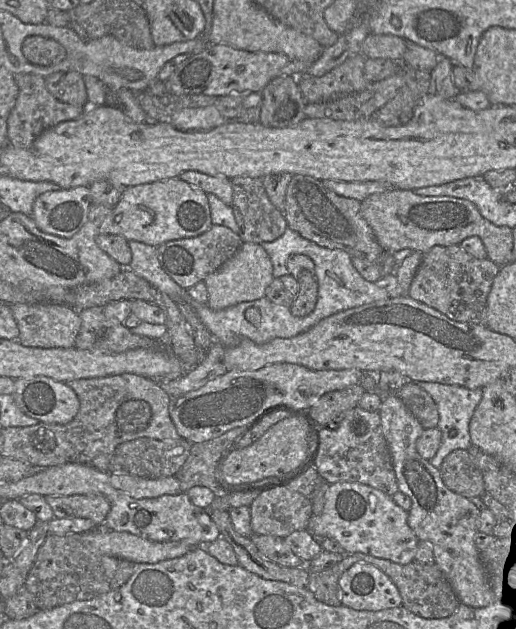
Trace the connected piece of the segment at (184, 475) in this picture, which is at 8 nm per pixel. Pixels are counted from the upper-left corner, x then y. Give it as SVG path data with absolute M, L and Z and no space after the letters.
M238 427L209 441L192 444L190 455L175 475L182 492L187 493L193 487L206 487L215 497L234 493L232 489L235 486L223 480L219 482L219 465L224 453L233 448L245 433L245 427Z

